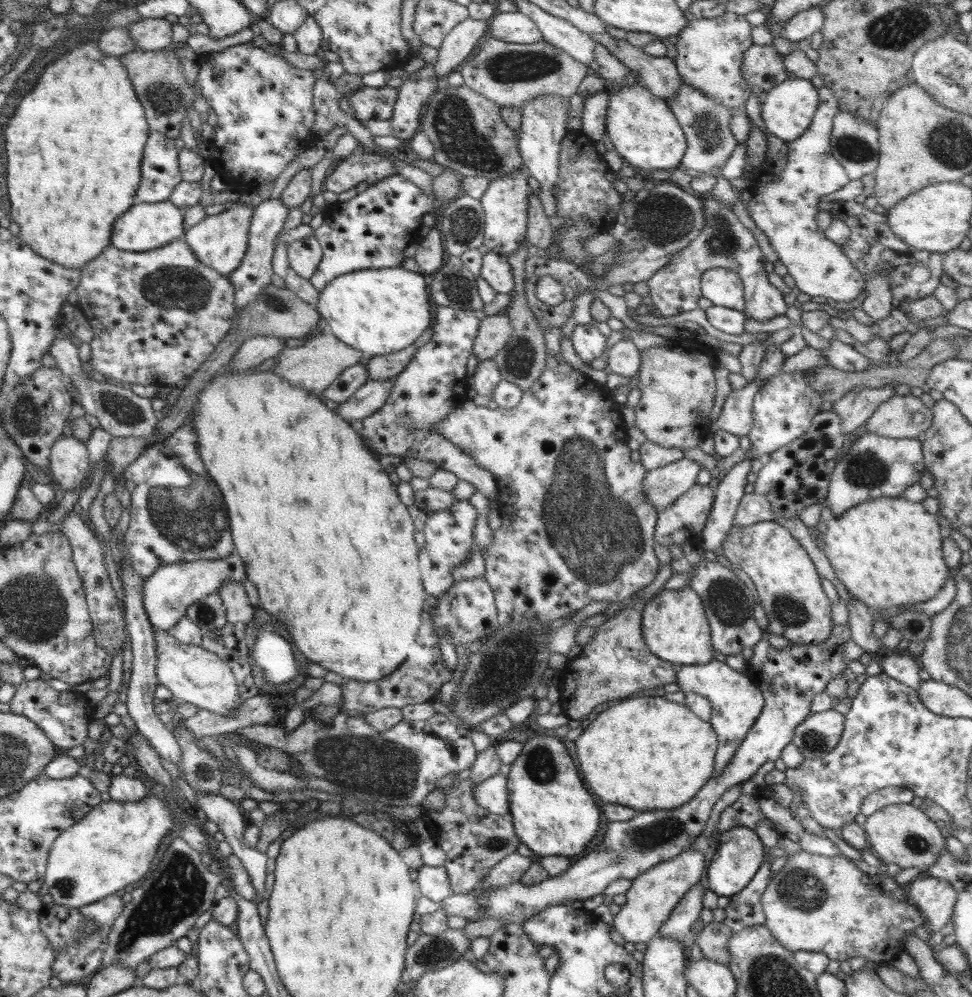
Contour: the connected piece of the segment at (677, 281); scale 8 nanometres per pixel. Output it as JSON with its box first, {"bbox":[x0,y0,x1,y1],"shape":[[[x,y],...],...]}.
{"bbox":[647,196,788,322],"shape":[[[702,196],[704,205],[704,230],[688,244],[682,253],[673,255],[668,260],[668,266],[656,270],[652,278],[647,280],[649,296],[653,301],[658,318],[676,316],[680,312],[688,312],[698,308],[698,300],[702,297],[701,280],[703,271],[709,268],[730,269],[742,279],[745,296],[745,304],[750,314],[750,320],[766,322],[774,316],[784,316],[788,305],[784,301],[784,295],[776,289],[768,280],[768,273],[764,268],[764,254],[757,244],[757,240],[734,214],[732,207],[722,204],[720,200]]]}

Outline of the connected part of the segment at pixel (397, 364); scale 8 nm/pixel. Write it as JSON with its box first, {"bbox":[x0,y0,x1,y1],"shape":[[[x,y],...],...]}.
{"bbox":[366,344,416,380],"shape":[[[413,344],[396,352],[372,355],[366,370],[368,370],[369,380],[393,380],[397,375],[408,366],[416,348]]]}

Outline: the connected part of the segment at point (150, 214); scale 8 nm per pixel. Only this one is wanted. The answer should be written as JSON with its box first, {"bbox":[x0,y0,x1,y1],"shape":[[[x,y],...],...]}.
{"bbox":[110,200,184,252],"shape":[[[169,200],[132,205],[128,208],[128,212],[120,216],[120,220],[116,220],[116,224],[112,224],[110,244],[127,252],[147,252],[164,247],[168,242],[180,240],[184,236],[184,214],[183,209],[174,206]]]}

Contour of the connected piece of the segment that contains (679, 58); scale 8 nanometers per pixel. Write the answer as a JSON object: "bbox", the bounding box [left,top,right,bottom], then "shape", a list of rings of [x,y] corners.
{"bbox":[674,11,753,143],"shape":[[[727,11],[716,19],[687,19],[684,29],[677,36],[674,64],[681,82],[702,90],[707,98],[730,112],[730,132],[737,142],[744,143],[751,131],[745,105],[752,90],[742,78],[742,60],[746,50],[753,45],[750,35],[751,24],[744,15]]]}

